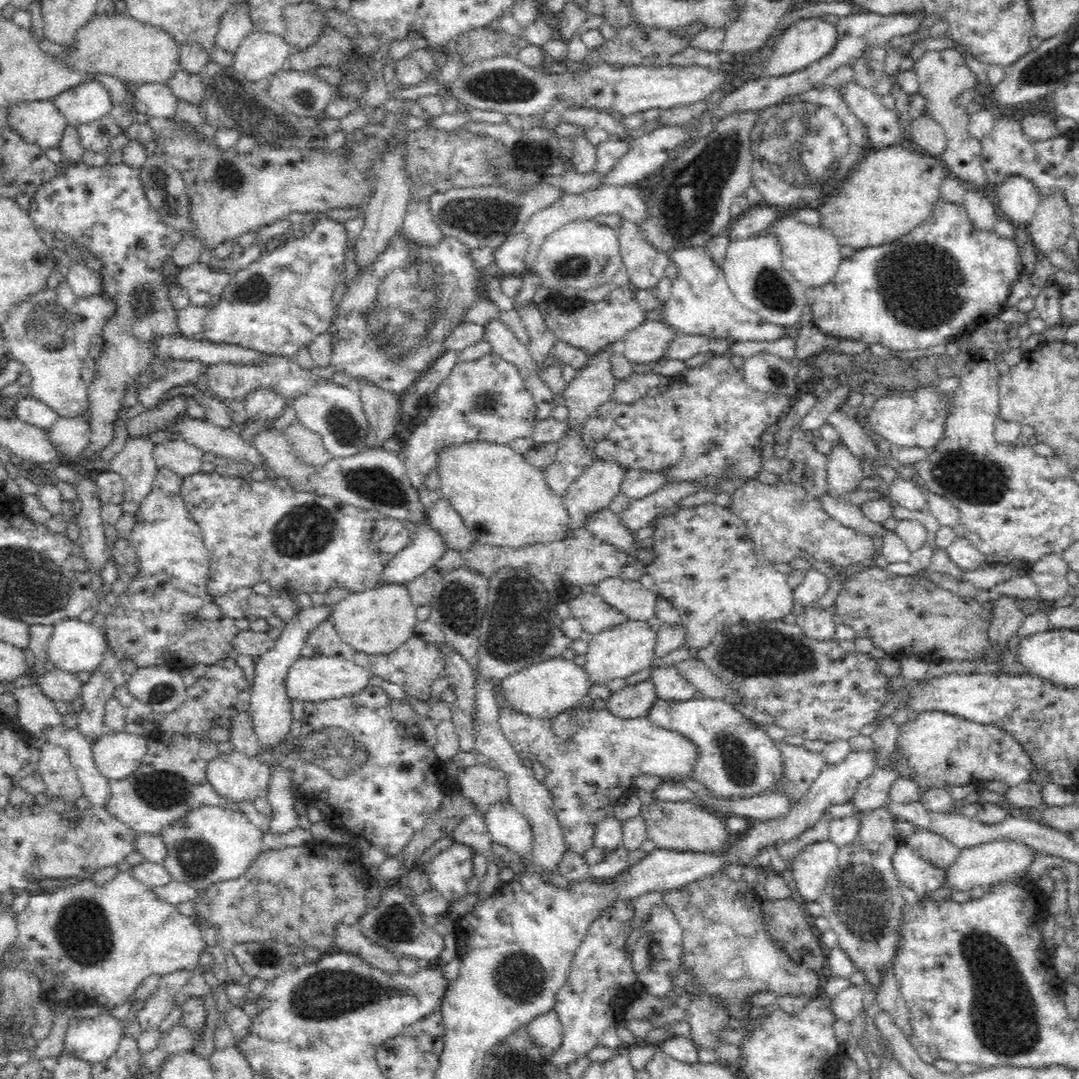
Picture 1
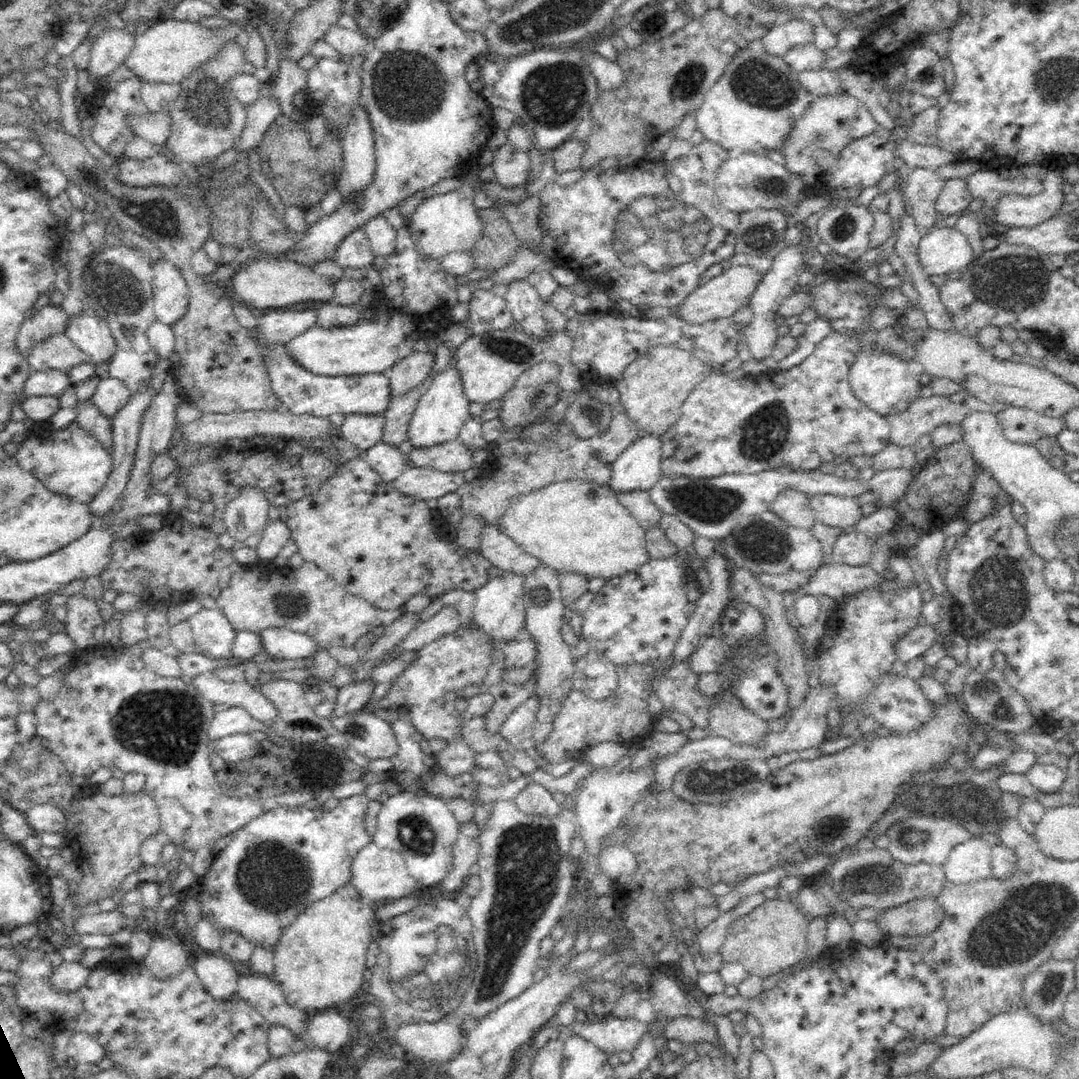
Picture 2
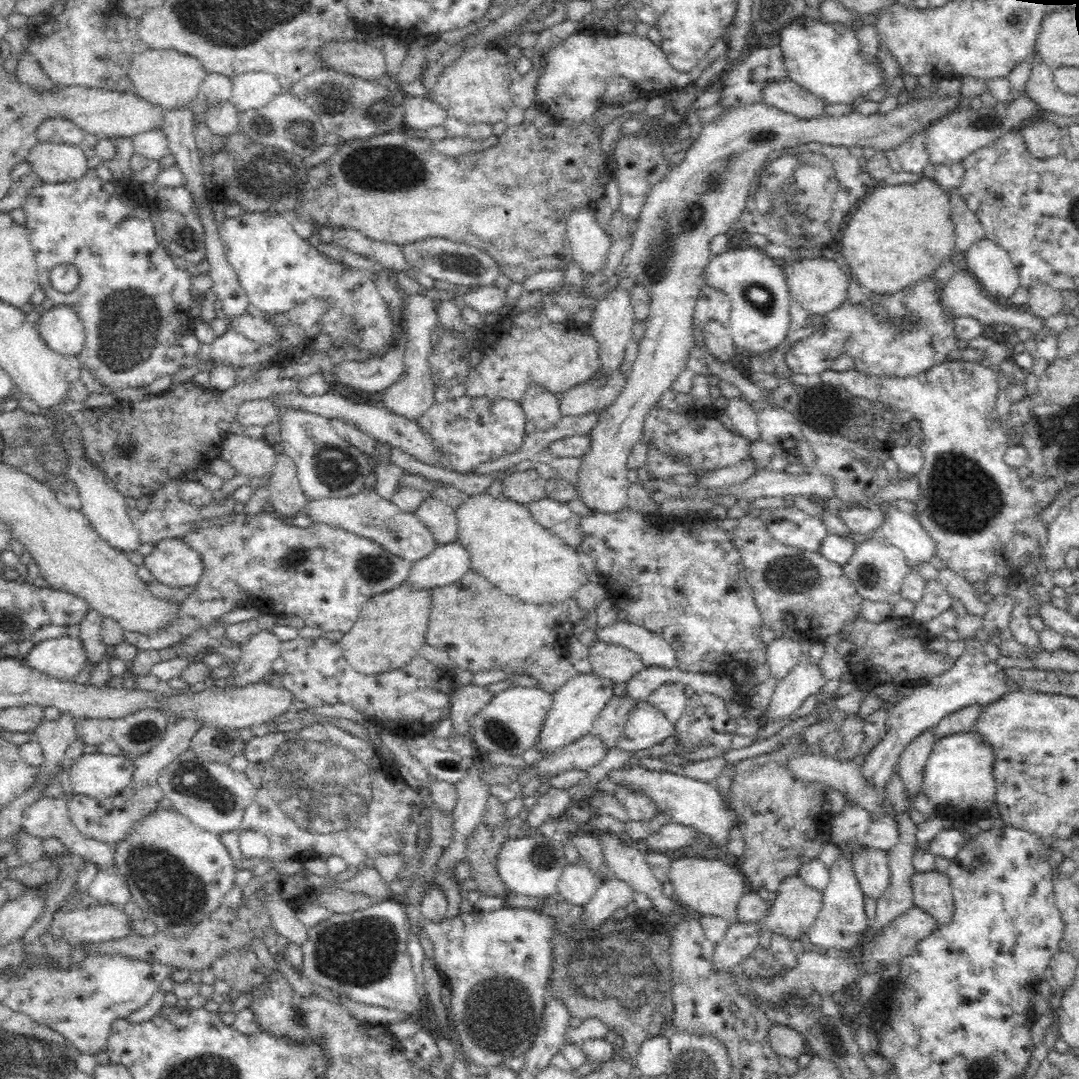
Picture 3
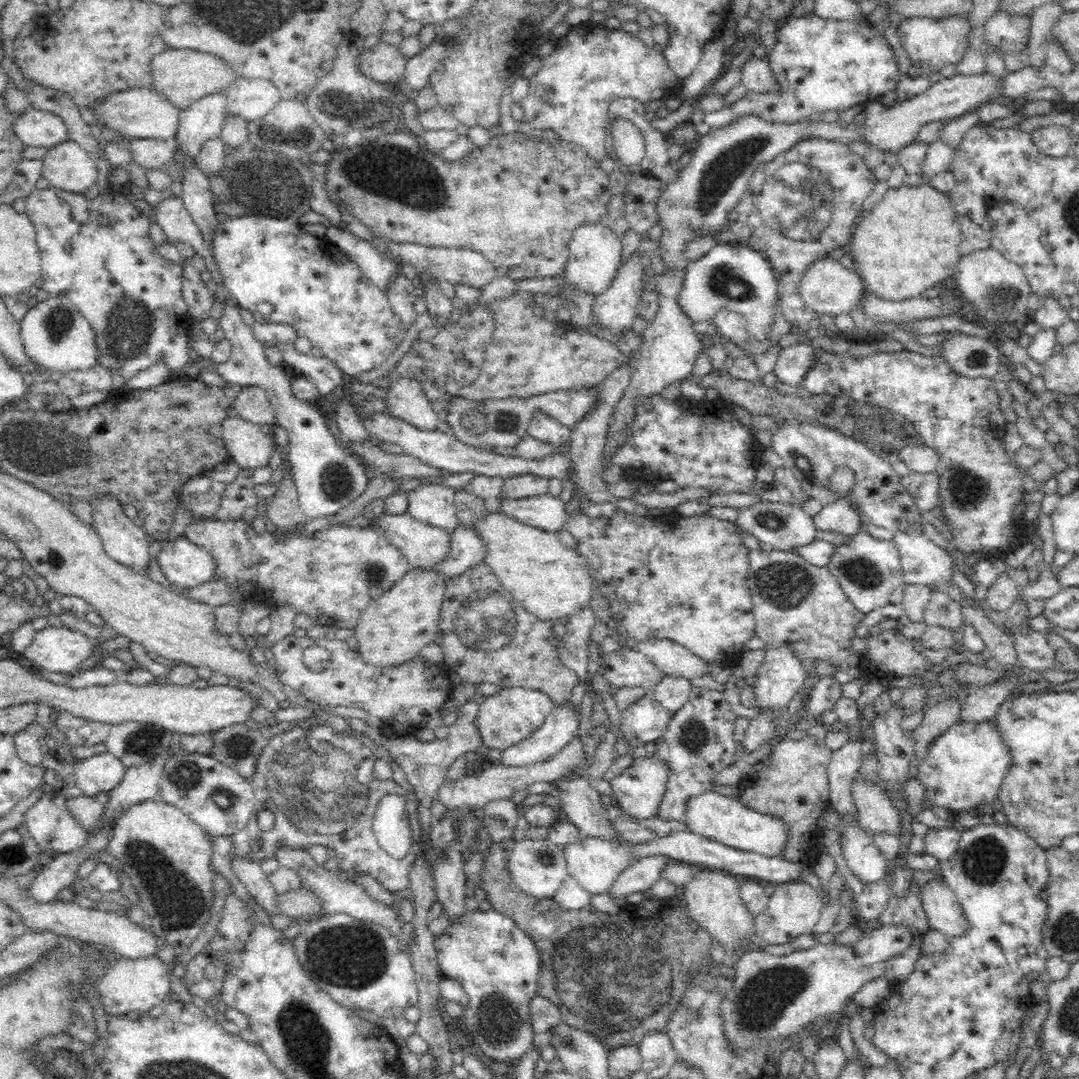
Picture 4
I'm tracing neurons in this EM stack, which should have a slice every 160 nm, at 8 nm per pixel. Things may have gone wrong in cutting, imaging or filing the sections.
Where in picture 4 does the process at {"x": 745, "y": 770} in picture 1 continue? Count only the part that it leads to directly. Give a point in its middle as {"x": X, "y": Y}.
{"x": 645, "y": 721}

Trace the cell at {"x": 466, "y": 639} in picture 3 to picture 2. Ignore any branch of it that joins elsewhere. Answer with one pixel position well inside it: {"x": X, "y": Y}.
{"x": 512, "y": 470}

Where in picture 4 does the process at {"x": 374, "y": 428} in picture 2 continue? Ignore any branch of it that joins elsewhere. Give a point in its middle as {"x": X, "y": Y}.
{"x": 672, "y": 693}

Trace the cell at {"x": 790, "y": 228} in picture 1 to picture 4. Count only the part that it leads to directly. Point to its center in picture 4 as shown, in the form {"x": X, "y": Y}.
{"x": 828, "y": 289}

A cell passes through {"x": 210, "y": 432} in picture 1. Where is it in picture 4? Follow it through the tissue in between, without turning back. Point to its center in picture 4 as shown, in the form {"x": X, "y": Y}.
{"x": 423, "y": 546}

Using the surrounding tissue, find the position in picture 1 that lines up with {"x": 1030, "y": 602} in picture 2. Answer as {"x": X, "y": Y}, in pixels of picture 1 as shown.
{"x": 116, "y": 281}

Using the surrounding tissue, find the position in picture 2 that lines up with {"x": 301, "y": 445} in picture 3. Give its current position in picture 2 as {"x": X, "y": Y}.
{"x": 796, "y": 543}

